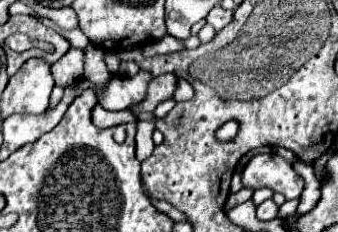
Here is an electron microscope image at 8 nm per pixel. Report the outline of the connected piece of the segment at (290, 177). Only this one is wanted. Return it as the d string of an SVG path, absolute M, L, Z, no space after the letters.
M275 153L255 155L245 171L243 171L243 185L259 189L271 187L275 193L283 193L287 199L297 199L303 189L303 177L293 169L293 165Z

